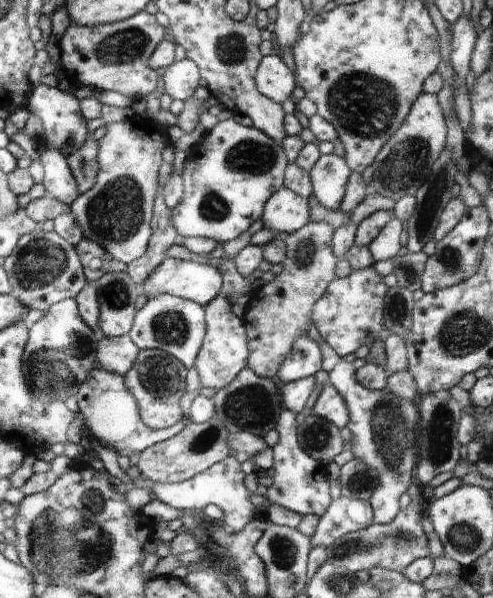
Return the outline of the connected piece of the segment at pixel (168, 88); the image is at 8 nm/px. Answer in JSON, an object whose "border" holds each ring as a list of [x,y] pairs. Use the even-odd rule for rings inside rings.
{"border":[[[186,58],[166,67],[161,77],[161,88],[165,89],[167,95],[186,102],[199,87],[201,69],[198,64]]]}

